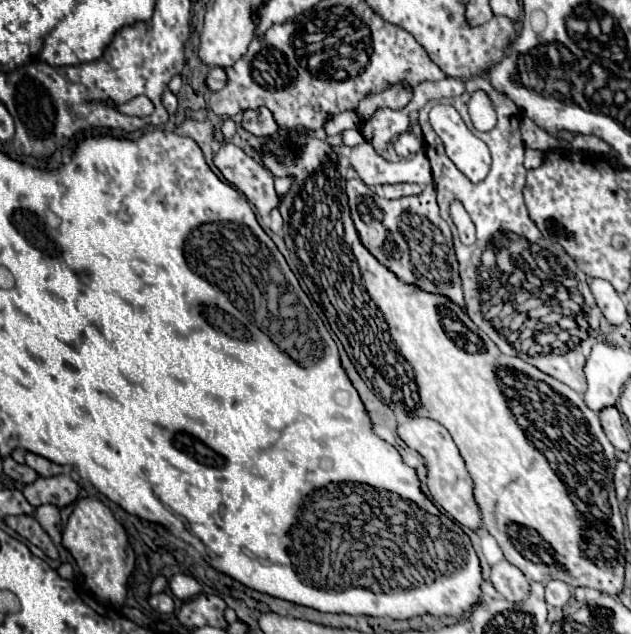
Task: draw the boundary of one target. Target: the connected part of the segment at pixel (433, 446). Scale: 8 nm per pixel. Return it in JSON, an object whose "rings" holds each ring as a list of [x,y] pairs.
{"rings":[[[409,417],[407,421],[399,423],[397,427],[399,437],[411,447],[415,449],[423,459],[425,459],[425,467],[427,467],[427,487],[429,493],[433,495],[433,499],[447,511],[447,515],[457,521],[459,525],[465,525],[469,529],[477,529],[481,527],[481,519],[479,519],[479,509],[475,507],[473,495],[471,495],[471,477],[467,475],[465,463],[459,455],[459,449],[455,447],[449,431],[433,421],[433,419],[423,419],[423,417]]]}

